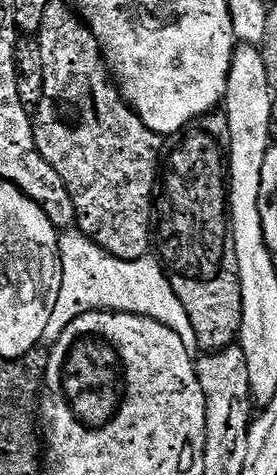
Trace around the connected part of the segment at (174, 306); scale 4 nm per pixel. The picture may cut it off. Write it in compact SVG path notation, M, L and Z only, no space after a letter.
M71 229L59 237L59 262L61 278L57 283L57 294L51 305L42 338L54 341L61 337L70 323L90 311L113 311L129 315L144 315L146 319L157 321L185 341L185 349L195 353L200 350L197 333L185 313L185 305L177 301L173 285L167 280L167 273L158 258L118 259L101 249L92 239L78 230Z

